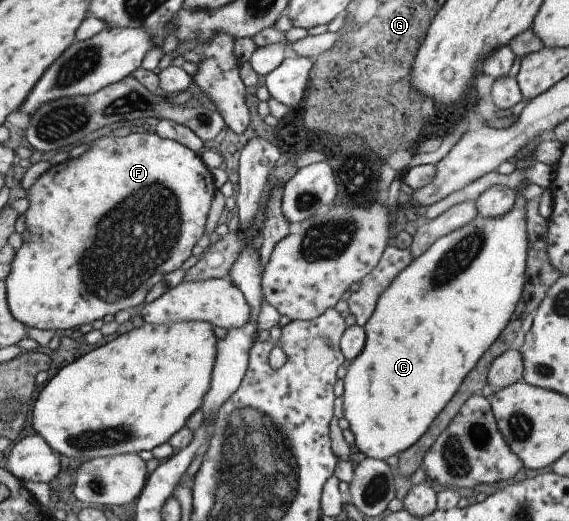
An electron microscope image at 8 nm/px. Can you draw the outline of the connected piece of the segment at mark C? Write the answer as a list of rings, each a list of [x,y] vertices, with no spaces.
[[[516,192],[514,205],[512,205],[512,209],[508,209],[508,213],[504,213],[500,217],[480,217],[480,215],[476,215],[472,221],[464,223],[462,227],[438,237],[432,245],[428,246],[428,249],[424,250],[424,253],[412,258],[410,263],[380,293],[372,315],[368,317],[362,327],[365,333],[362,351],[348,363],[346,368],[346,374],[343,378],[343,394],[341,395],[343,417],[346,419],[350,433],[353,435],[354,445],[366,458],[385,460],[390,455],[397,455],[416,443],[420,435],[430,427],[434,417],[442,411],[444,405],[456,393],[456,389],[476,365],[480,356],[496,341],[496,337],[506,327],[506,323],[512,317],[516,303],[520,299],[522,287],[524,287],[524,270],[526,269],[527,256],[526,219],[524,217],[526,202],[526,199]]]

